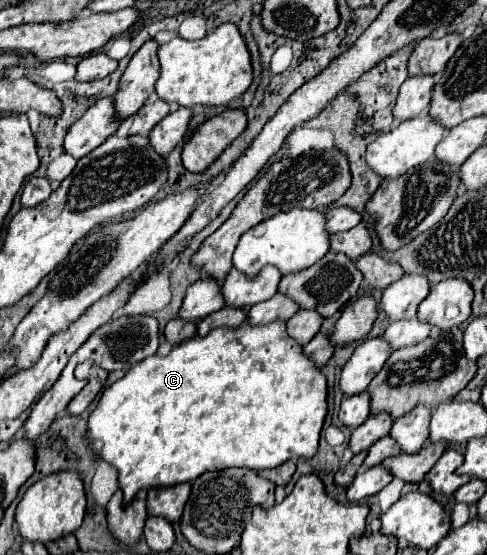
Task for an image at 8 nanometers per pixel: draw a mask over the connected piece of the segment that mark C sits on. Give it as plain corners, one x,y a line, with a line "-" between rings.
275,320
265,326
251,326
249,322
241,324
241,328
215,328
205,338
193,336
185,342
179,342
173,346
173,350
167,356
151,356
143,362
135,364
121,380
117,380
113,386
109,386
103,392
103,398
99,400
97,408
89,416
89,440
101,440
103,448
99,452
101,460
107,464
113,464
119,470
119,488
123,490
123,500
129,504
135,494
141,488
153,488
153,486
173,486
181,482
193,482
197,476
201,476
207,470
225,470
225,468
277,468
279,464
291,460
291,458
311,458
317,452
321,428
327,416
327,378
317,368
315,360
311,360
307,354
303,354
303,346
299,346
293,338
287,336
287,322

